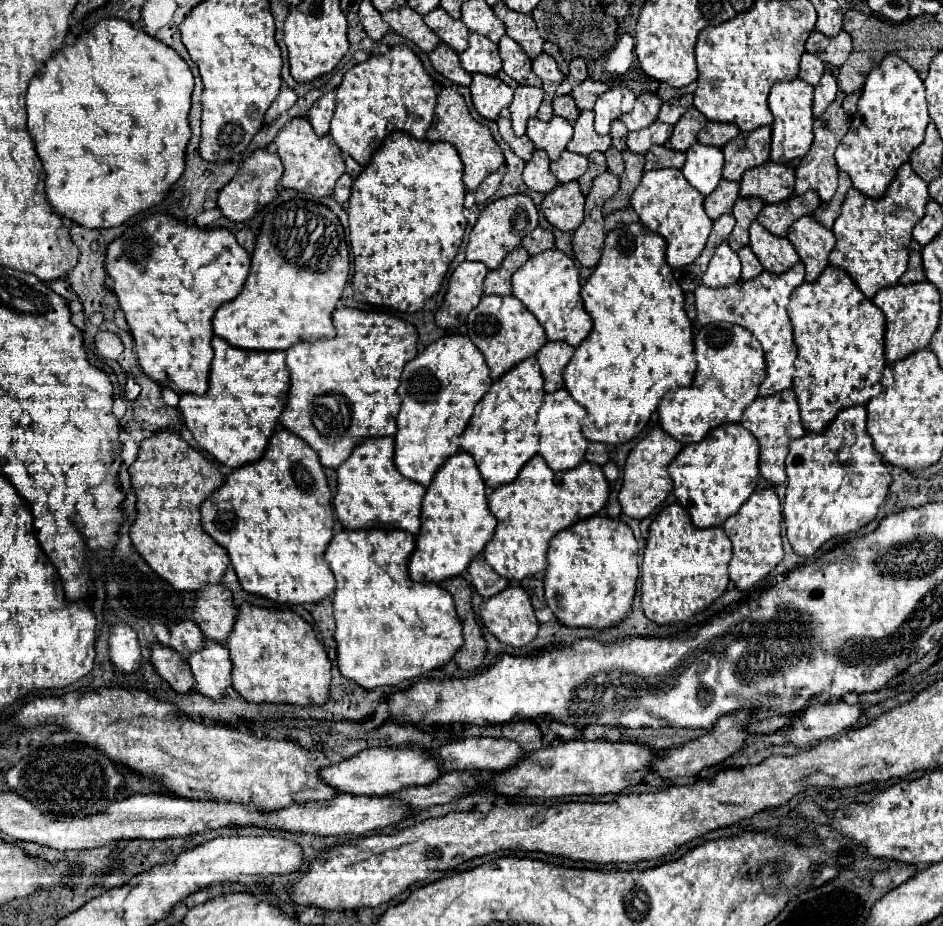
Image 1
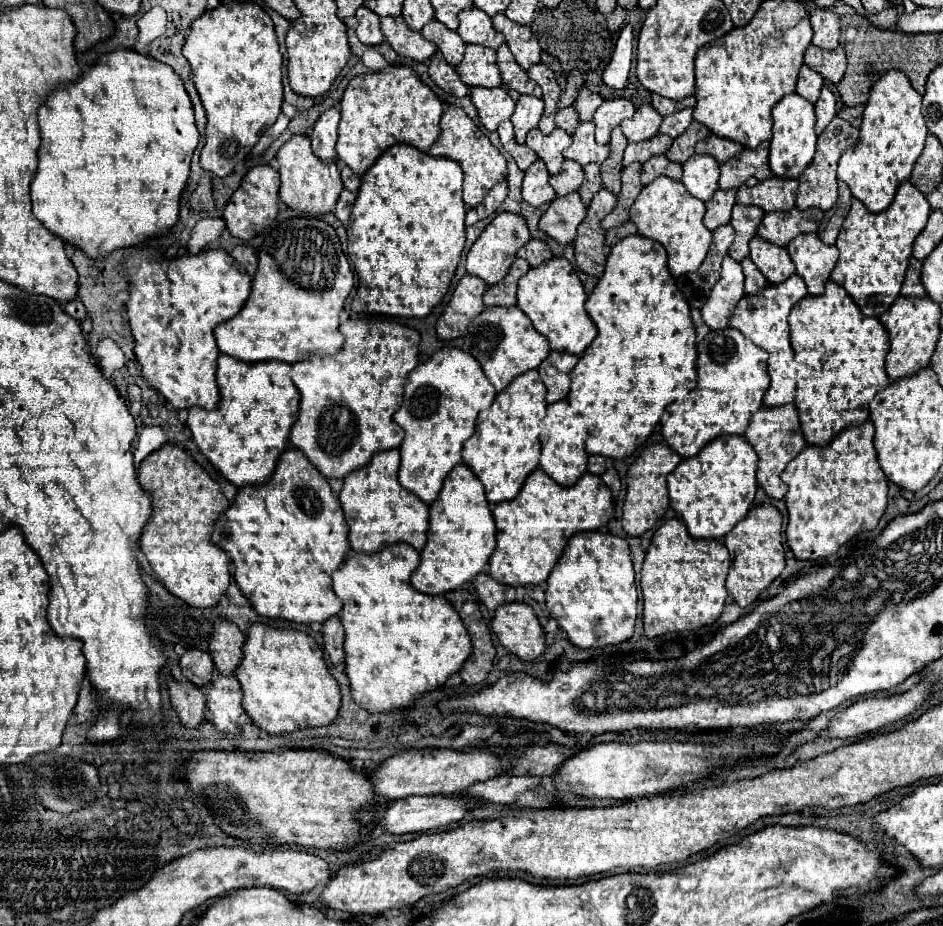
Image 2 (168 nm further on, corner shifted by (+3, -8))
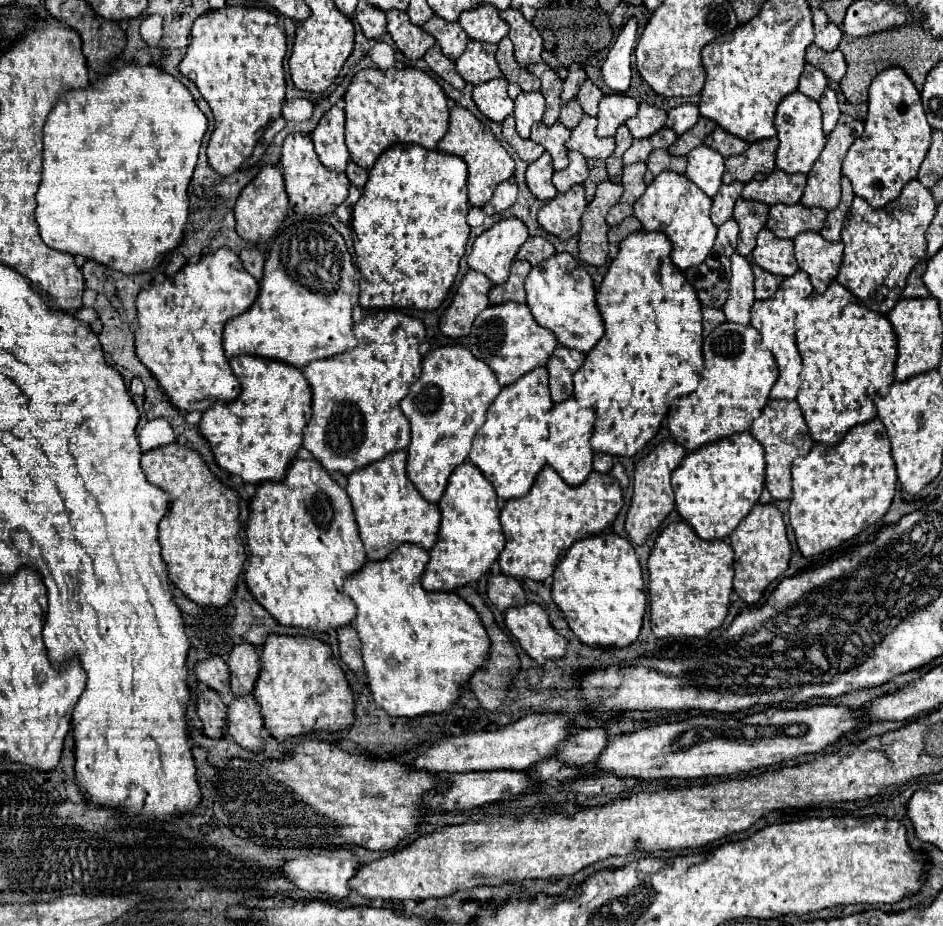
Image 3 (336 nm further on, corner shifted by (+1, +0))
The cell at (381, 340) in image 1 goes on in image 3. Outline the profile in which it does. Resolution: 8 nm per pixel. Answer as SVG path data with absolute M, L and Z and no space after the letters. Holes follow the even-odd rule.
M378 310L368 314L362 322L356 322L352 328L358 346L346 350L338 356L314 360L302 368L310 388L312 388L312 418L304 428L302 446L312 452L312 456L330 472L338 470L350 474L366 464L372 464L394 450L404 450L410 444L410 422L400 410L400 400L408 394L410 386L418 380L420 352L418 346L426 336L424 324L418 318L398 310Z

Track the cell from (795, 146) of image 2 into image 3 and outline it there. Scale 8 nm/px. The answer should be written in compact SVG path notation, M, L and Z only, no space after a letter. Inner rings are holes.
M792 92L780 100L774 124L778 132L776 136L780 140L776 150L776 168L788 174L794 174L794 172L808 174L812 164L818 160L820 152L824 150L824 142L826 142L826 134L822 132L822 114L820 114L818 102L810 100L800 92Z

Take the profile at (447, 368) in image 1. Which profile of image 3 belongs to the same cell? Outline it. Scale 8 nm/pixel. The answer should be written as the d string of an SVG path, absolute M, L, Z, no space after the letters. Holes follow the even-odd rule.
M450 344L424 356L422 376L412 384L400 408L412 426L406 474L426 500L436 504L442 498L452 470L468 458L472 438L486 422L486 410L498 394L500 384L494 372L466 346Z

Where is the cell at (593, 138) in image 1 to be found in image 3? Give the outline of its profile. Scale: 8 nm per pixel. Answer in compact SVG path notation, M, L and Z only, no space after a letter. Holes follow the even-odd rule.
M584 116L580 124L572 130L570 140L566 142L568 150L576 150L586 158L608 158L614 152L614 138L596 136L596 118Z

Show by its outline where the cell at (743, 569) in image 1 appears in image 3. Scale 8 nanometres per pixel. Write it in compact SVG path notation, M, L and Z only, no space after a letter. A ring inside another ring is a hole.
M756 504L746 518L740 520L730 534L730 546L734 550L734 592L748 604L760 600L766 586L784 574L790 560L790 542L786 538L786 526L780 510L774 504Z

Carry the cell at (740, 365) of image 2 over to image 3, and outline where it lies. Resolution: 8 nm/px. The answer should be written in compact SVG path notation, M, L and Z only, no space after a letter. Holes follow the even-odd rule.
M734 322L720 324L704 338L702 354L706 370L700 376L698 388L688 396L676 398L668 410L668 428L674 440L688 452L748 430L766 406L770 388L778 378L776 360L772 352L762 346L762 338L752 326Z

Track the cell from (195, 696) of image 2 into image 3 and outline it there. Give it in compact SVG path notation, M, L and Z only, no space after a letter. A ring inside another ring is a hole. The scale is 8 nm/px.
M204 688L202 694L196 700L196 710L202 720L202 730L210 738L222 738L224 736L224 720L226 720L226 704L224 698L210 690Z

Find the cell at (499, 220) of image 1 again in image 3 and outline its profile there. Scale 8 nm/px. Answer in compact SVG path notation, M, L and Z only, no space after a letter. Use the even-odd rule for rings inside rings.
M504 218L476 238L468 266L486 274L494 284L504 284L518 248L528 240L528 228L518 218Z

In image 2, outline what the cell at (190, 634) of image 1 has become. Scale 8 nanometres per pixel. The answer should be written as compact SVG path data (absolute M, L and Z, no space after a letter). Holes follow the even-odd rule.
M188 650L180 658L180 668L182 668L182 674L200 688L208 686L214 678L214 662L206 652L200 652L200 650Z

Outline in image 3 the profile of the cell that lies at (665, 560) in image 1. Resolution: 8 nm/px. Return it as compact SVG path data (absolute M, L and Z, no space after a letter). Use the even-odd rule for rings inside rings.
M686 522L668 524L648 558L650 624L658 638L696 636L722 626L732 592L734 550L724 540L702 540Z

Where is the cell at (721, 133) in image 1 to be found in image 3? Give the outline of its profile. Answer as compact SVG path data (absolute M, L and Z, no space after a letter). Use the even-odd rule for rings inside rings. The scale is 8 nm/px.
M716 128L710 136L706 136L704 144L714 148L716 152L720 152L724 158L734 156L734 154L742 154L748 148L748 142L744 142L742 138L730 134L730 132L722 130L722 128Z

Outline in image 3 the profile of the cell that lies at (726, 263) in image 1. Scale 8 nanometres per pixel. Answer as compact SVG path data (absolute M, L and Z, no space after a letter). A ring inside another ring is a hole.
M734 254L732 256L730 292L728 292L728 300L722 306L728 322L750 324L750 308L754 302L752 280L754 280L754 276L750 270L750 260L740 254Z

